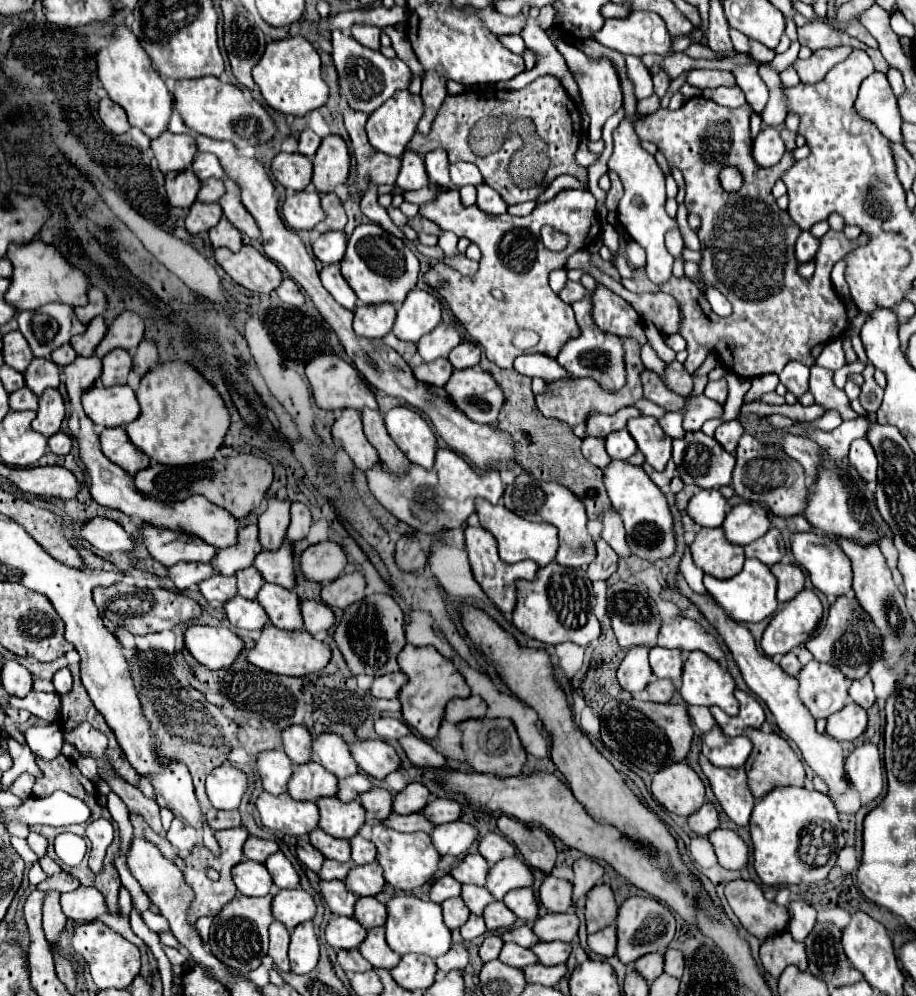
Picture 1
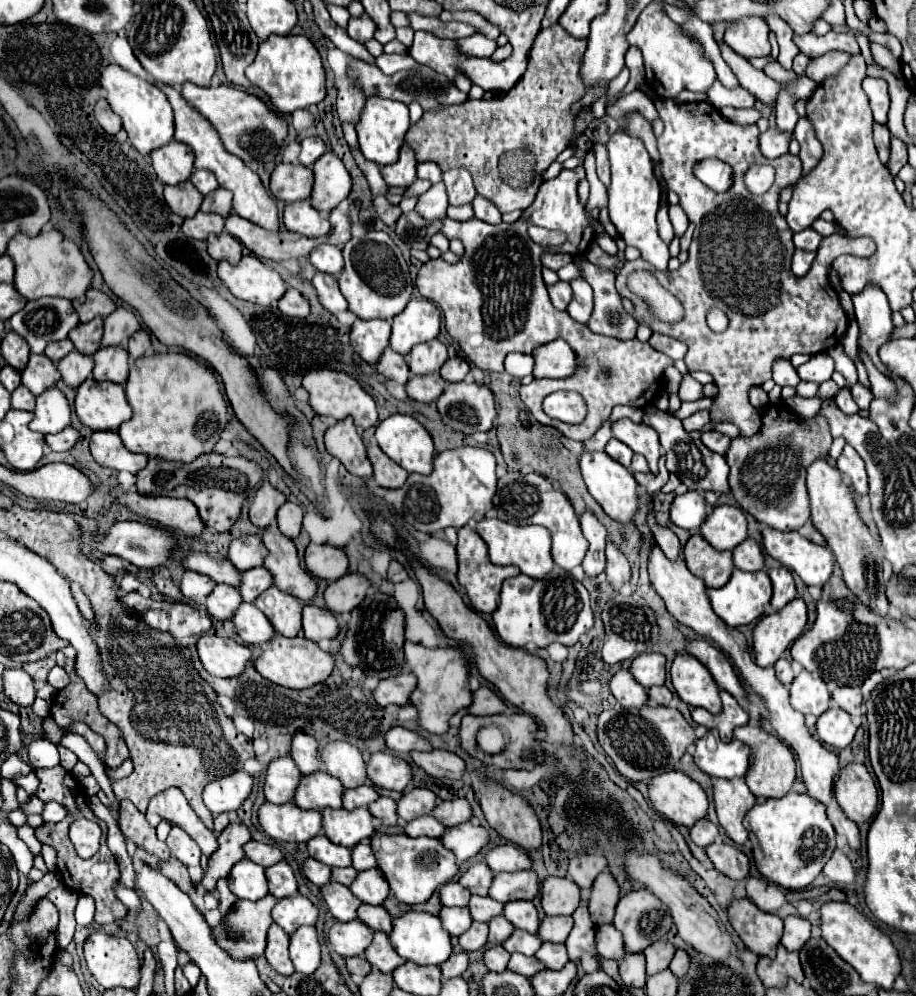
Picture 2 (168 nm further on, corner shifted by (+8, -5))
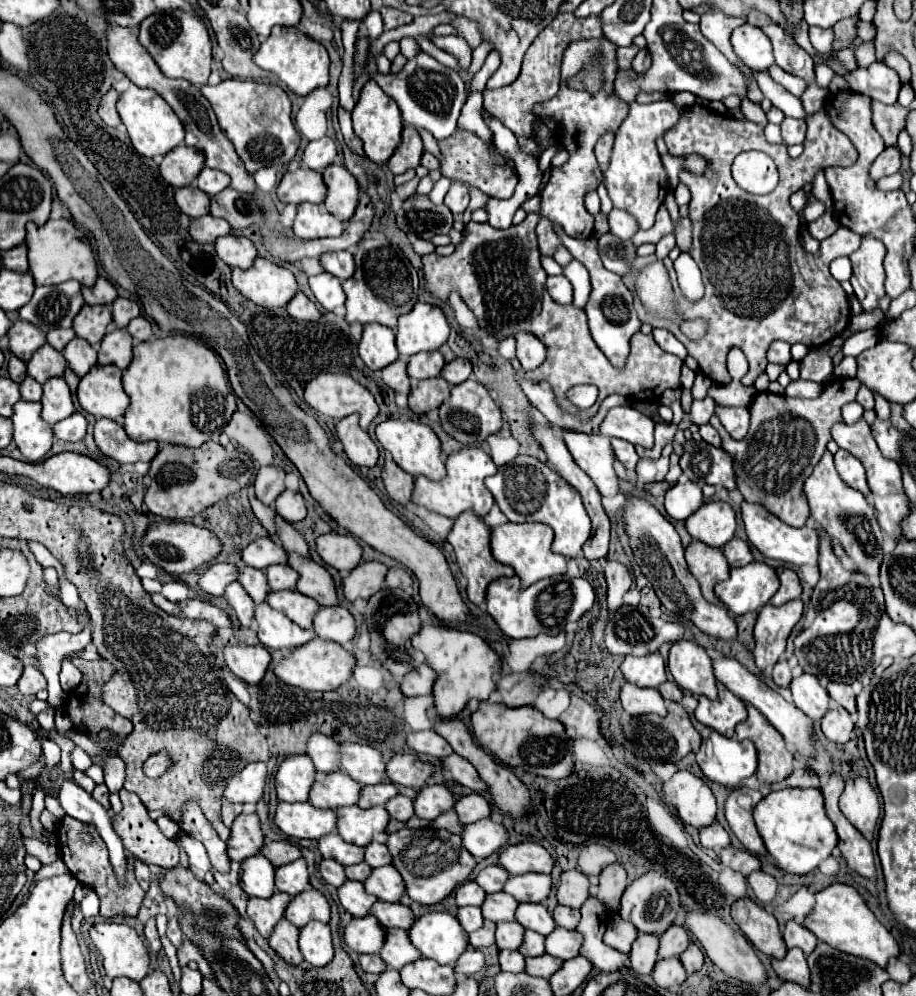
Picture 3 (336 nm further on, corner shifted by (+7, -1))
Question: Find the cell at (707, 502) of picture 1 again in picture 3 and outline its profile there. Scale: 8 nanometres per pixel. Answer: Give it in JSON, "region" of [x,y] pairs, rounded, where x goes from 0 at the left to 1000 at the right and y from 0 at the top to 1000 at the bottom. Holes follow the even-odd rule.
{"region":[[[739,483],[726,495],[726,513],[735,521],[748,523],[763,507],[767,507],[767,495],[759,483]]]}

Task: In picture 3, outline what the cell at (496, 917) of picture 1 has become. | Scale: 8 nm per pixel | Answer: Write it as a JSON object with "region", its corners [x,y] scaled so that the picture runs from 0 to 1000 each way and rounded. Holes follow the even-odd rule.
{"region":[[[564,925],[545,927],[543,929],[543,951],[545,953],[558,953],[558,955],[562,955],[562,953],[569,951],[571,939],[573,939],[573,933]]]}

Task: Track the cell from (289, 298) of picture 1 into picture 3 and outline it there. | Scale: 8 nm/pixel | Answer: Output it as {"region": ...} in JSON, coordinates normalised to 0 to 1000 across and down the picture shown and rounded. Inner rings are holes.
{"region":[[[329,292],[316,302],[313,312],[316,312],[316,316],[318,316],[320,320],[324,320],[324,322],[346,322],[346,320],[350,318],[350,314],[348,314],[348,310],[344,308],[344,304],[337,302]]]}

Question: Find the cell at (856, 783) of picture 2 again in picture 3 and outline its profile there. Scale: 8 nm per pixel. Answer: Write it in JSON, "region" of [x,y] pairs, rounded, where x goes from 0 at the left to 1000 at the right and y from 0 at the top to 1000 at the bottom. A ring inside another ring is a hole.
{"region":[[[931,780],[922,784],[922,794],[918,798],[916,810],[927,822],[927,826],[931,826],[933,832],[938,832],[944,840],[951,842],[960,826],[962,808],[957,796],[944,780]]]}

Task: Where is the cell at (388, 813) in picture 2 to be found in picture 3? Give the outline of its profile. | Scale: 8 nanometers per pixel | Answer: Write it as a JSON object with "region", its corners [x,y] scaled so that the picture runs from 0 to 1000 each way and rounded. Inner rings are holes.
{"region":[[[433,798],[429,800],[427,804],[420,806],[420,812],[425,814],[425,818],[433,824],[447,824],[451,818],[453,818],[453,810],[451,810],[451,804],[442,798]]]}

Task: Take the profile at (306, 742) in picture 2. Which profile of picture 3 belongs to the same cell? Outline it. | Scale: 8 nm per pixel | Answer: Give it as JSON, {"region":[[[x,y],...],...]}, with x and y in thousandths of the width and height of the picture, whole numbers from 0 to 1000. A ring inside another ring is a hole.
{"region":[[[342,738],[337,742],[335,758],[342,762],[342,768],[348,776],[364,776],[372,772],[372,748],[357,738]]]}

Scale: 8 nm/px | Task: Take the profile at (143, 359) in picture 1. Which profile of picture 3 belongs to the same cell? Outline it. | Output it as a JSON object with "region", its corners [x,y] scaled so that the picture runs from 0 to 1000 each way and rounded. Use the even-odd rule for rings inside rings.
{"region":[[[158,318],[143,320],[143,324],[139,326],[139,332],[145,336],[145,340],[147,340],[150,344],[154,344],[154,342],[163,342],[163,340],[167,338],[165,324],[163,324]]]}

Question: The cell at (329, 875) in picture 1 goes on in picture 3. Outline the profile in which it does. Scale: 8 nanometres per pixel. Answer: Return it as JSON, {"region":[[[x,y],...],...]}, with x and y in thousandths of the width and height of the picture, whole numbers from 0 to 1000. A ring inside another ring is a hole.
{"region":[[[390,866],[390,868],[383,868],[383,870],[377,870],[379,874],[379,881],[381,883],[388,883],[388,885],[398,885],[405,877],[405,870],[401,866]]]}

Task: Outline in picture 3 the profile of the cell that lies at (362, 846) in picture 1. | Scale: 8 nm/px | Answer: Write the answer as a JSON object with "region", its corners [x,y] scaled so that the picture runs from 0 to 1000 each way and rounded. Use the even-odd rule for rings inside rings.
{"region":[[[403,846],[401,852],[398,852],[398,864],[409,872],[409,870],[418,870],[418,868],[425,868],[429,864],[425,852],[416,846]]]}

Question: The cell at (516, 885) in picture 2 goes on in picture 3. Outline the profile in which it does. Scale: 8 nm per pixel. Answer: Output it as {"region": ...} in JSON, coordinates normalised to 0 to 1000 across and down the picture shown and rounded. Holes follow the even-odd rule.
{"region":[[[591,877],[564,879],[553,885],[553,891],[549,891],[549,895],[560,899],[564,905],[593,907],[602,897],[602,881]]]}

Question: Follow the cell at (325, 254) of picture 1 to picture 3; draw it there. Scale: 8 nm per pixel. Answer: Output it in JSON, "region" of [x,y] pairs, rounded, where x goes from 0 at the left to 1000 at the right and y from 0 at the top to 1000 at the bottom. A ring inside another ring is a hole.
{"region":[[[381,252],[357,254],[357,256],[350,258],[350,266],[353,266],[355,272],[370,278],[372,282],[381,280],[388,274],[388,262],[385,262],[385,256]]]}

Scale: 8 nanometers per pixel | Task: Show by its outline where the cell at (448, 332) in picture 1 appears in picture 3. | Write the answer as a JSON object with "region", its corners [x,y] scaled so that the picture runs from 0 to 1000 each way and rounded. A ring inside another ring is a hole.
{"region":[[[464,352],[464,354],[449,358],[449,362],[444,366],[444,374],[449,381],[462,383],[462,381],[479,379],[484,366],[486,366],[486,362],[479,352]]]}

